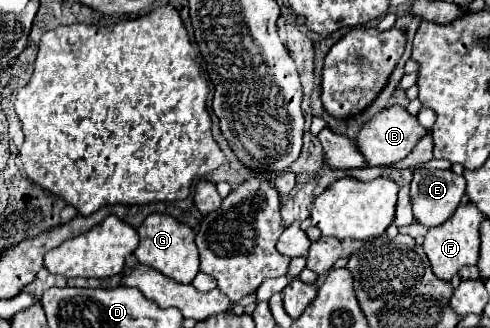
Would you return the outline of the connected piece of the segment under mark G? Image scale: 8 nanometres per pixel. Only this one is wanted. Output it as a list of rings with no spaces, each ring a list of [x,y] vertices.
[[[151,214],[137,228],[137,232],[141,238],[139,248],[135,250],[139,264],[155,268],[161,274],[165,274],[165,276],[169,276],[181,284],[193,282],[193,278],[199,272],[199,252],[195,246],[195,232],[189,226],[177,222],[175,218],[171,218],[167,214]]]

